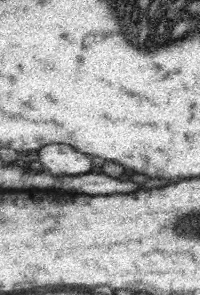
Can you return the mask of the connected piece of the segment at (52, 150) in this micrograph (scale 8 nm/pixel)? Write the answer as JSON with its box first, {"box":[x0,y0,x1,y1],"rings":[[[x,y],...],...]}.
{"box":[41,144,93,175],"rings":[[[51,144],[43,146],[41,164],[43,170],[56,175],[87,174],[93,172],[93,160],[87,154],[77,152],[73,146]]]}

